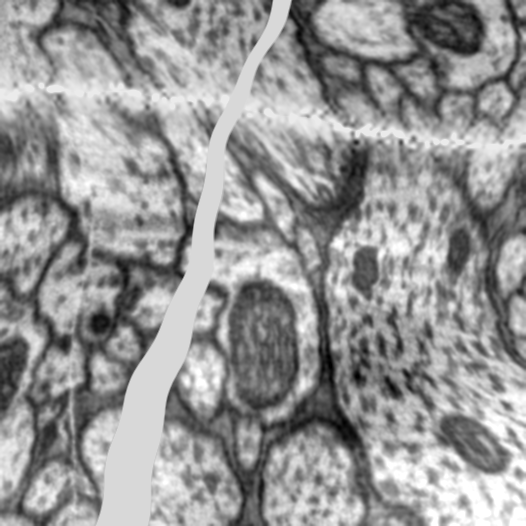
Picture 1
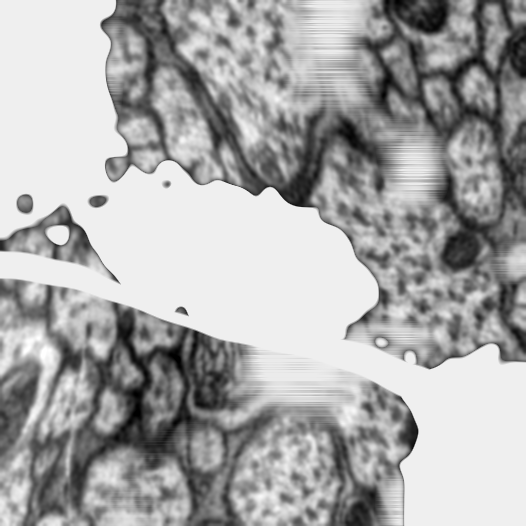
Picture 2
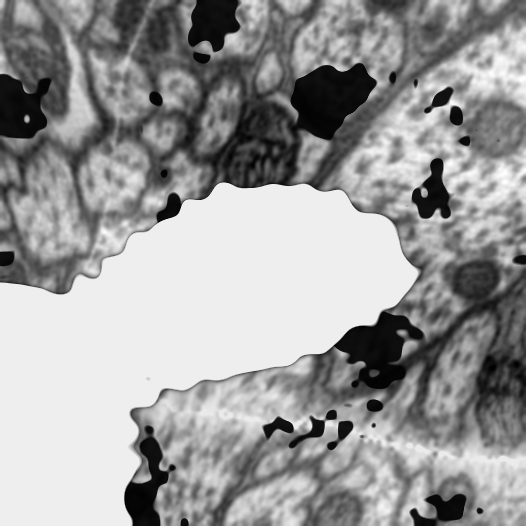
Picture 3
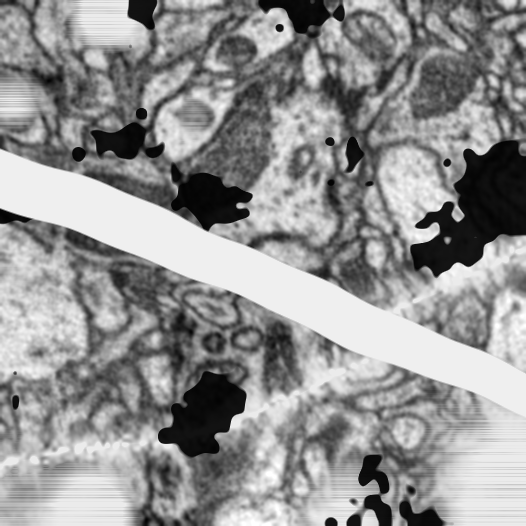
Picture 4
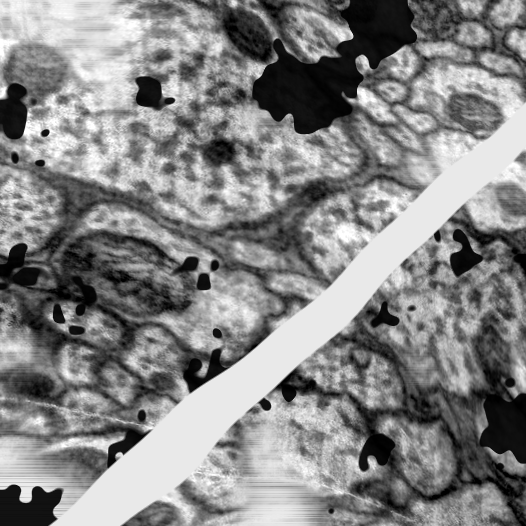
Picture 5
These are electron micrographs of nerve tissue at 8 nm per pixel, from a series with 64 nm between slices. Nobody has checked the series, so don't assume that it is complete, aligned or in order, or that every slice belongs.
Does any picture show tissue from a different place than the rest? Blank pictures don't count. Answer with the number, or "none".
4

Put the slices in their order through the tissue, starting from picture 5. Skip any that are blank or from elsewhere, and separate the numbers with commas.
5, 3, 2, 1

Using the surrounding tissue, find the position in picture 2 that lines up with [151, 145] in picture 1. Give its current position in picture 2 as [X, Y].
[137, 116]

